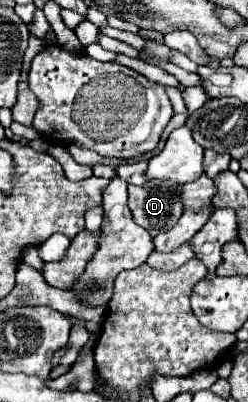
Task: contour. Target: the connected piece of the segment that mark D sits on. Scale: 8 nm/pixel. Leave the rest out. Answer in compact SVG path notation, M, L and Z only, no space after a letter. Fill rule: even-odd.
M149 180L143 186L129 186L129 210L133 220L151 236L173 228L183 214L181 186L169 180Z

